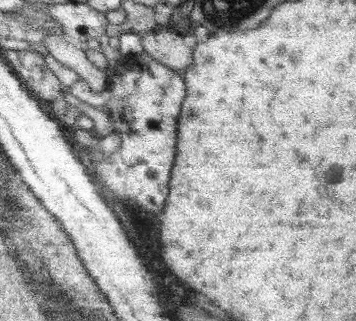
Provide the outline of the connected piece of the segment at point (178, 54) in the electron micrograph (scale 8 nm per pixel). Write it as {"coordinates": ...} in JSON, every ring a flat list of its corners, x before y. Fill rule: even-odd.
{"coordinates":[[162,27,141,35,145,53,161,61,161,64,168,65,179,73,183,73,193,64,194,49,191,50,185,44,183,36]]}

